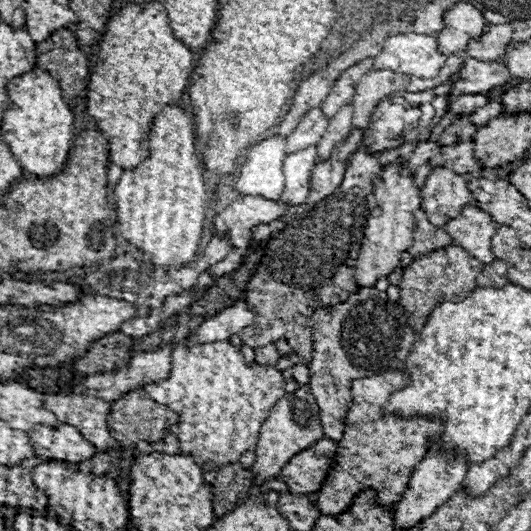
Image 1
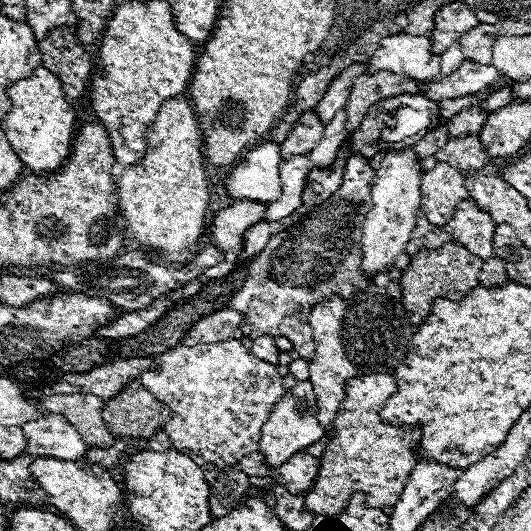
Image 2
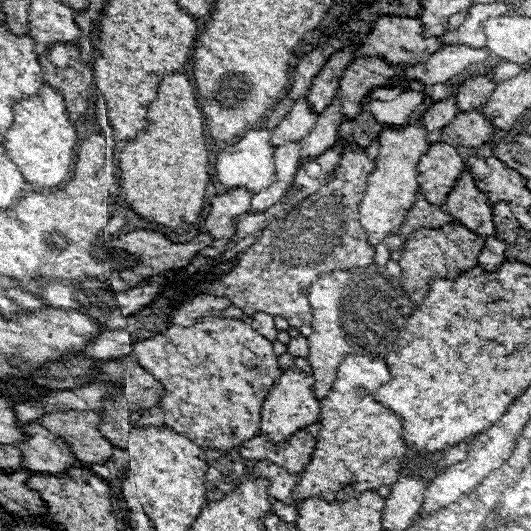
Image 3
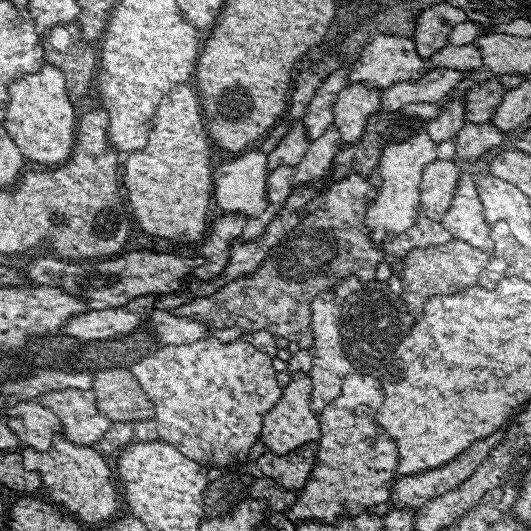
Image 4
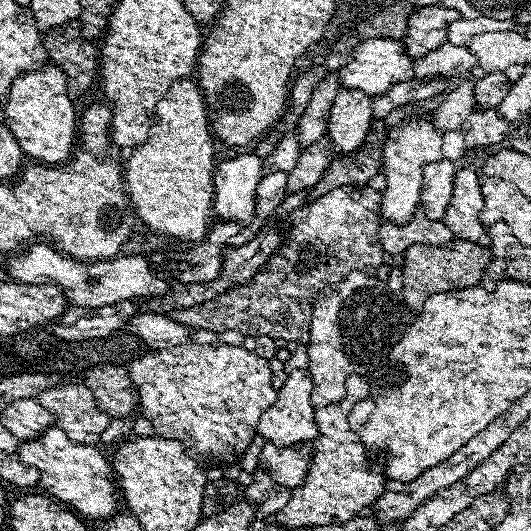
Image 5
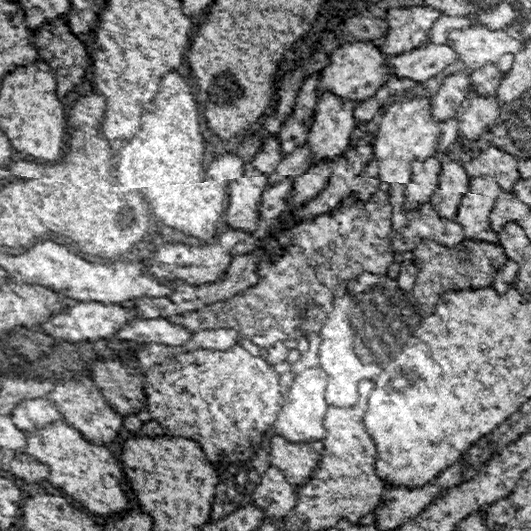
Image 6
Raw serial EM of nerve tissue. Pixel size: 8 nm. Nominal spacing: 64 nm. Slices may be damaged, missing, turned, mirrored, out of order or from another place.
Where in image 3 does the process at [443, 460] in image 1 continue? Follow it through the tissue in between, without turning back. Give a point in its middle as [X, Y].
[401, 507]

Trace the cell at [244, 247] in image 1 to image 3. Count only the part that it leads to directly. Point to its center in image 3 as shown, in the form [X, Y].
[221, 224]

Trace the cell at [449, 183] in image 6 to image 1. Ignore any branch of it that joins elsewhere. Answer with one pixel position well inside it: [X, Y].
[472, 229]

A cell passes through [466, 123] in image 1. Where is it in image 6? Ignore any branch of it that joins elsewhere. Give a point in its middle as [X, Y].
[487, 81]

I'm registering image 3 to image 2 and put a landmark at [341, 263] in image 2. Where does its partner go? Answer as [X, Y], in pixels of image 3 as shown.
[340, 244]

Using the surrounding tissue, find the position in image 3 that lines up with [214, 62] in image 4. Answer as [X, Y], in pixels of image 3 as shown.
[213, 43]

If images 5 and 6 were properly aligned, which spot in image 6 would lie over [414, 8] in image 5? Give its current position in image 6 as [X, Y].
[402, 6]

